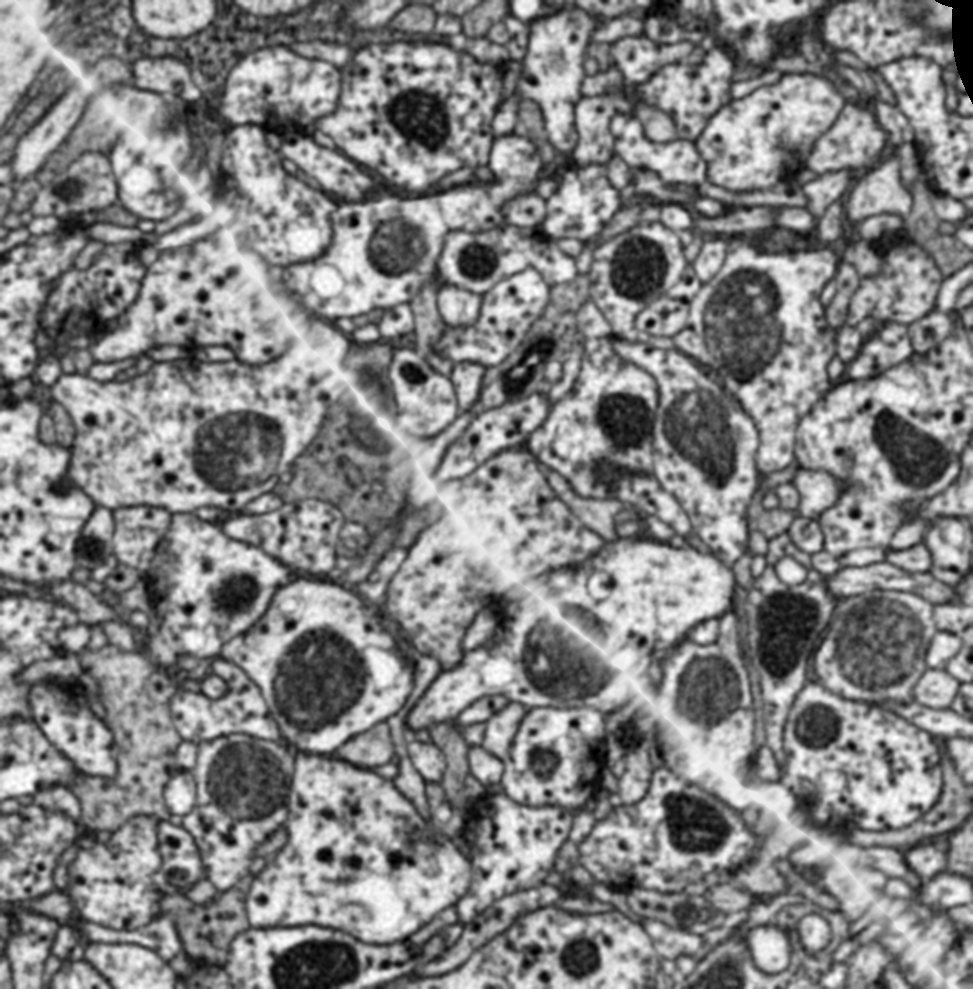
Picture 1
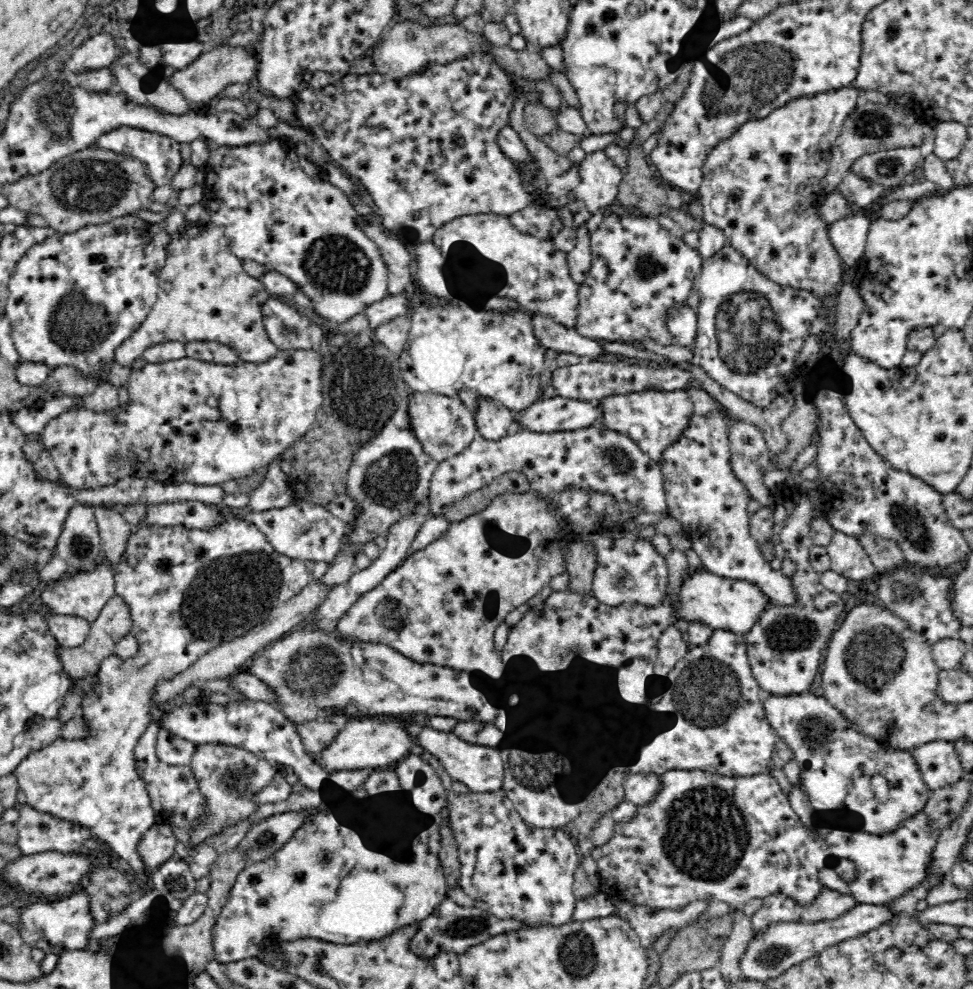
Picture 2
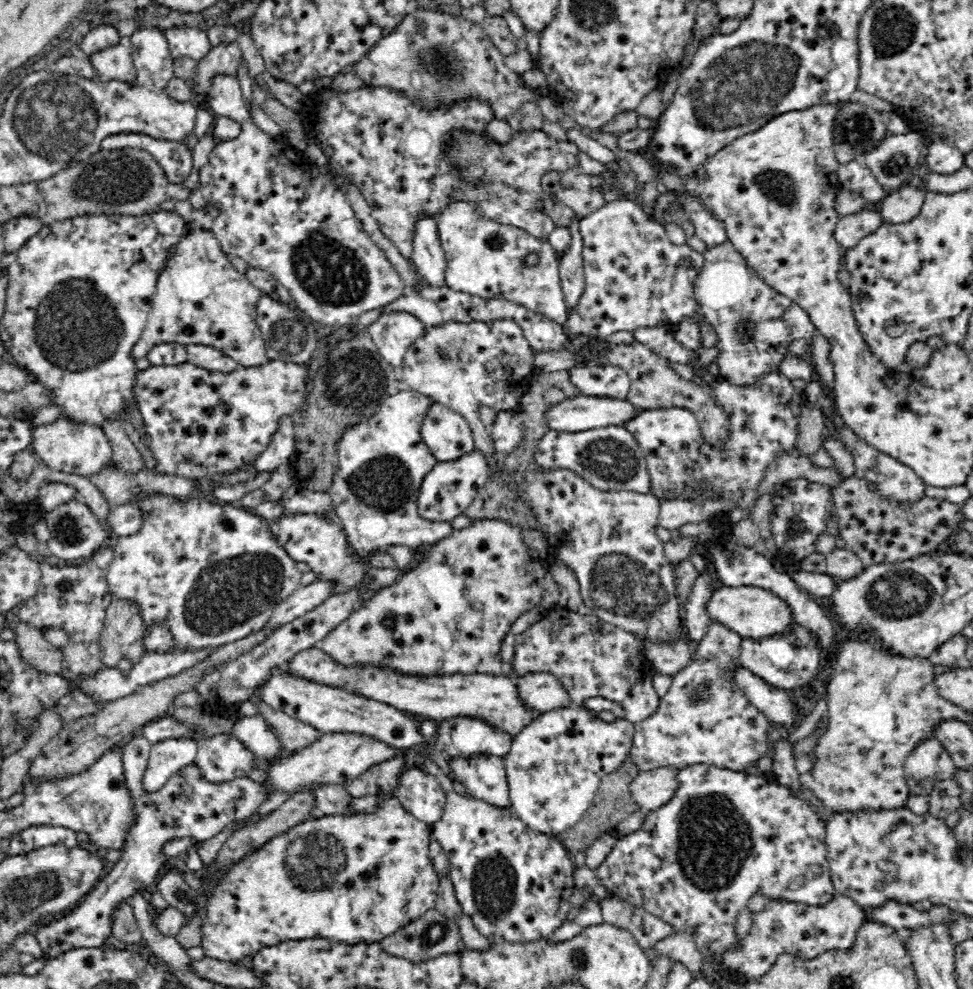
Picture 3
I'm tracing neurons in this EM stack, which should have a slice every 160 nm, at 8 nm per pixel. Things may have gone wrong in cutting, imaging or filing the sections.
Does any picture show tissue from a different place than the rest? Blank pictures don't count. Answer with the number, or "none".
none

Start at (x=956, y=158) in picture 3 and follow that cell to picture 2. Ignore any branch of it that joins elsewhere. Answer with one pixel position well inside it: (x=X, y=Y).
(x=949, y=138)

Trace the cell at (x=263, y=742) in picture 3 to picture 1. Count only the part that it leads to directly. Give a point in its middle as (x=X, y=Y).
(x=198, y=719)

